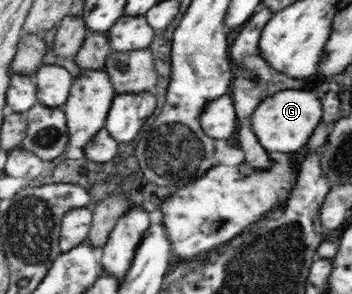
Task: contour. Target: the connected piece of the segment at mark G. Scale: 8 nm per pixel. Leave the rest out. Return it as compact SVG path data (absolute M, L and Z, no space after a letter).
M286 89L266 97L254 109L254 113L250 115L250 123L252 123L250 129L266 152L280 151L280 153L294 154L294 151L298 151L308 141L320 117L322 117L320 101L314 93Z

